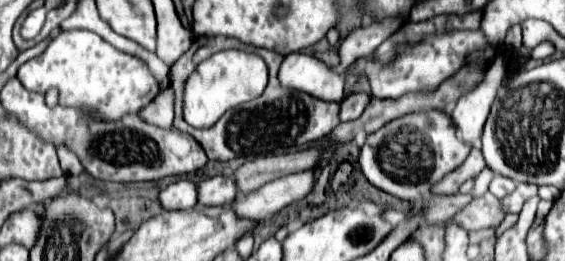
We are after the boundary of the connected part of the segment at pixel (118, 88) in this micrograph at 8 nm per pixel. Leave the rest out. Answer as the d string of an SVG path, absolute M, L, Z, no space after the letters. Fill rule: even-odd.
M61 31L39 57L35 57L19 67L17 77L25 89L35 91L35 93L45 95L49 89L57 89L59 105L73 107L79 111L83 109L83 113L97 117L101 121L119 121L127 113L137 113L147 103L151 103L159 93L157 81L151 75L145 61L117 51L115 47L111 47L107 41L103 41L99 35L95 35L91 31Z

